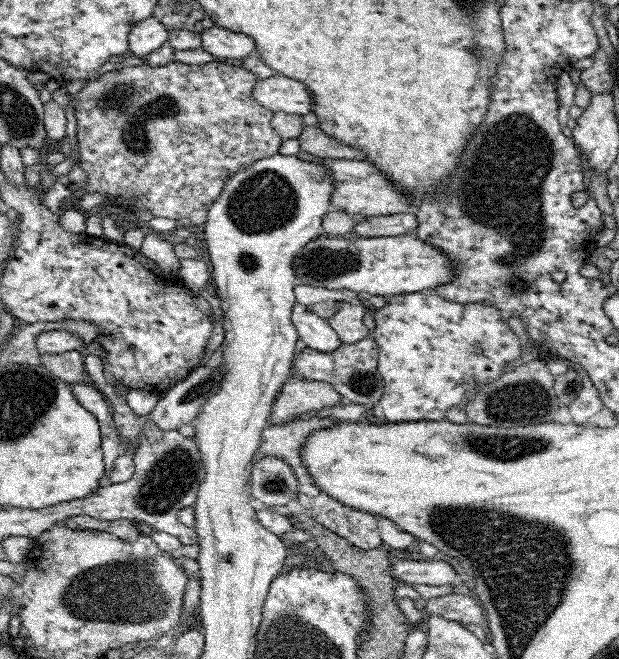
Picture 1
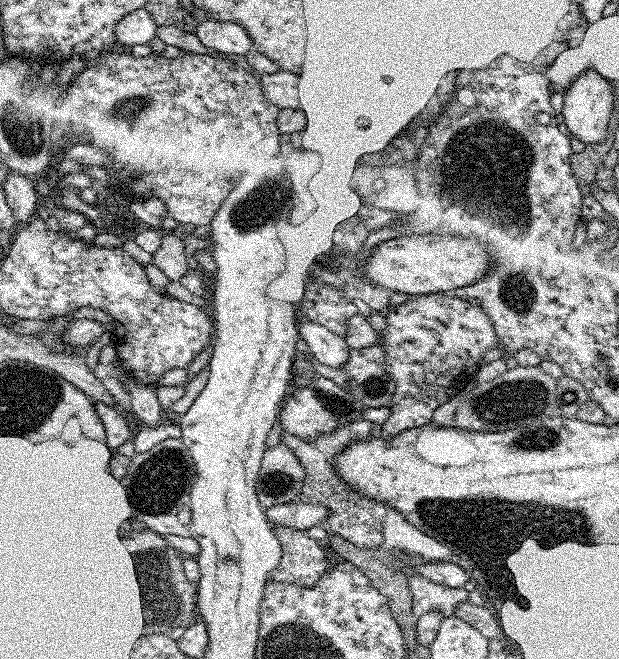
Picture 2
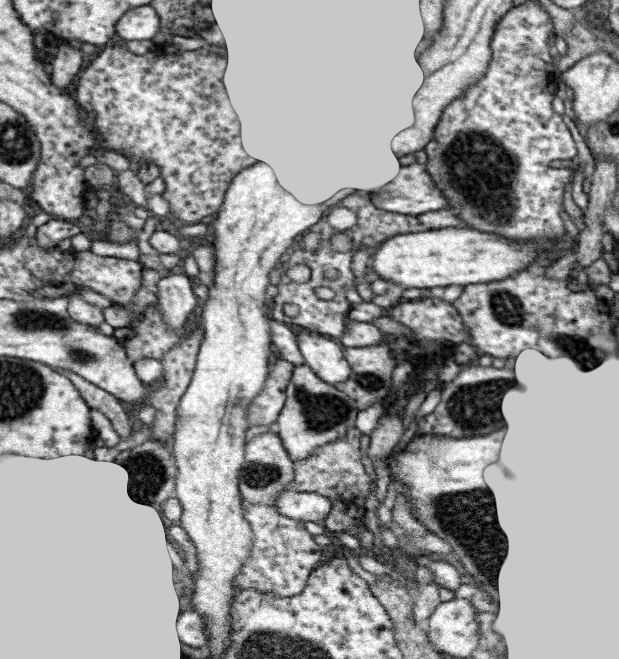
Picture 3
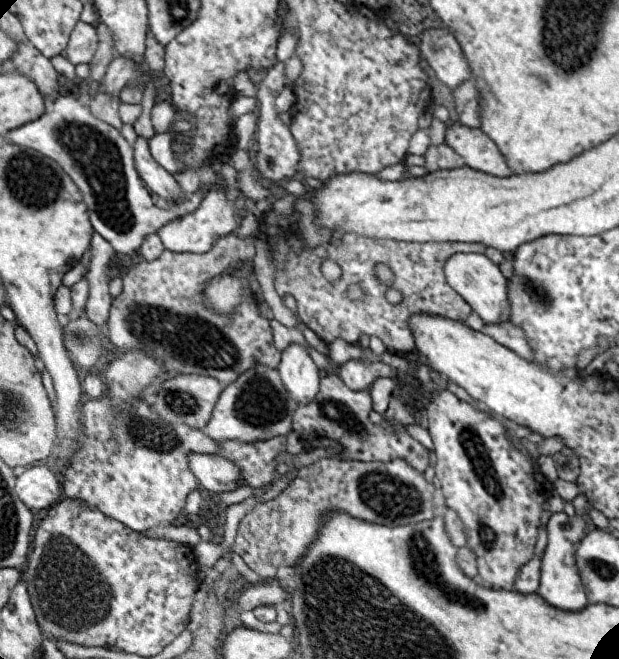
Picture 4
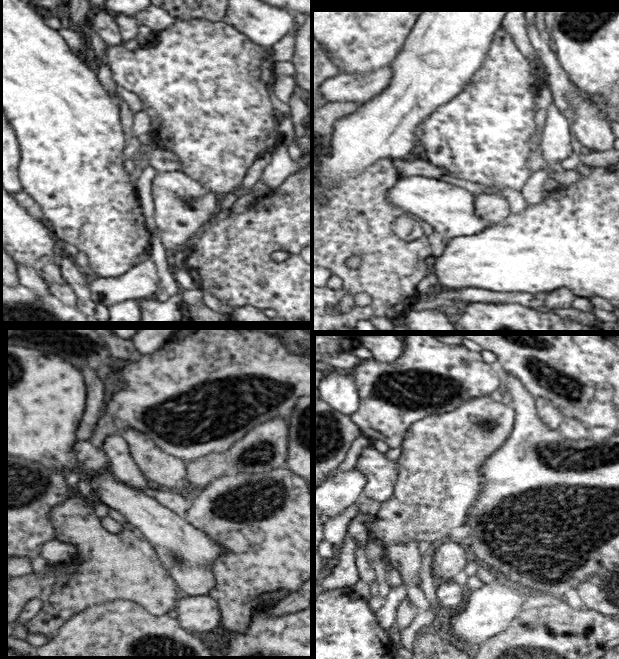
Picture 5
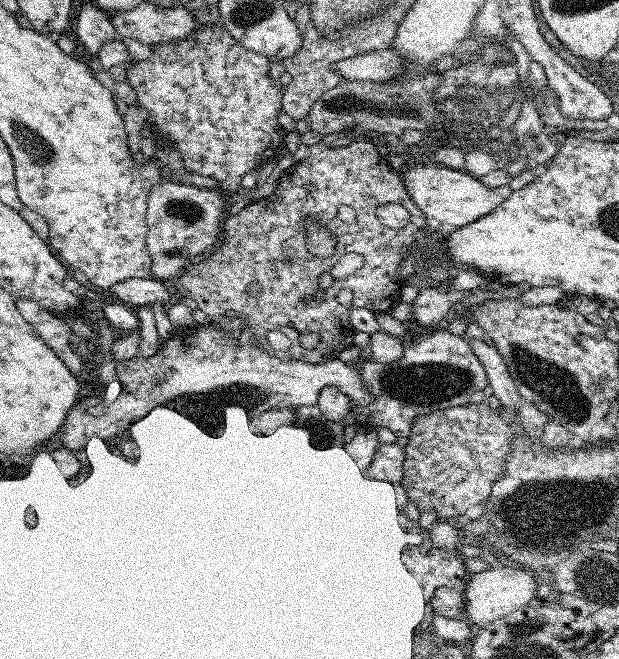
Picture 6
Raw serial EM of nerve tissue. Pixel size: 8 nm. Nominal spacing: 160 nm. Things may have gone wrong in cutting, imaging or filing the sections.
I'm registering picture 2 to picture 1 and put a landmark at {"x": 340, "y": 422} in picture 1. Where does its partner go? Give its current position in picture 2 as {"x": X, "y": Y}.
{"x": 347, "y": 424}

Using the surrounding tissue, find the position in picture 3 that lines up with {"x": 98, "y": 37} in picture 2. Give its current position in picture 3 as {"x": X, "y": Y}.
{"x": 105, "y": 39}

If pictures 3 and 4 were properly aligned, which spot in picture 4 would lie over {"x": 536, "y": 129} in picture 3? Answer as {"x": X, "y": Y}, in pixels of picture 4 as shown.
{"x": 611, "y": 311}

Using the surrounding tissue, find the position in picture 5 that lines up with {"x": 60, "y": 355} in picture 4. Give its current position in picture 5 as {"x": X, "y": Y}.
{"x": 136, "y": 499}

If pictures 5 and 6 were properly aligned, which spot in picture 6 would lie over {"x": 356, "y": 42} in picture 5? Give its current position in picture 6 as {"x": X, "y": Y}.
{"x": 352, "y": 30}

